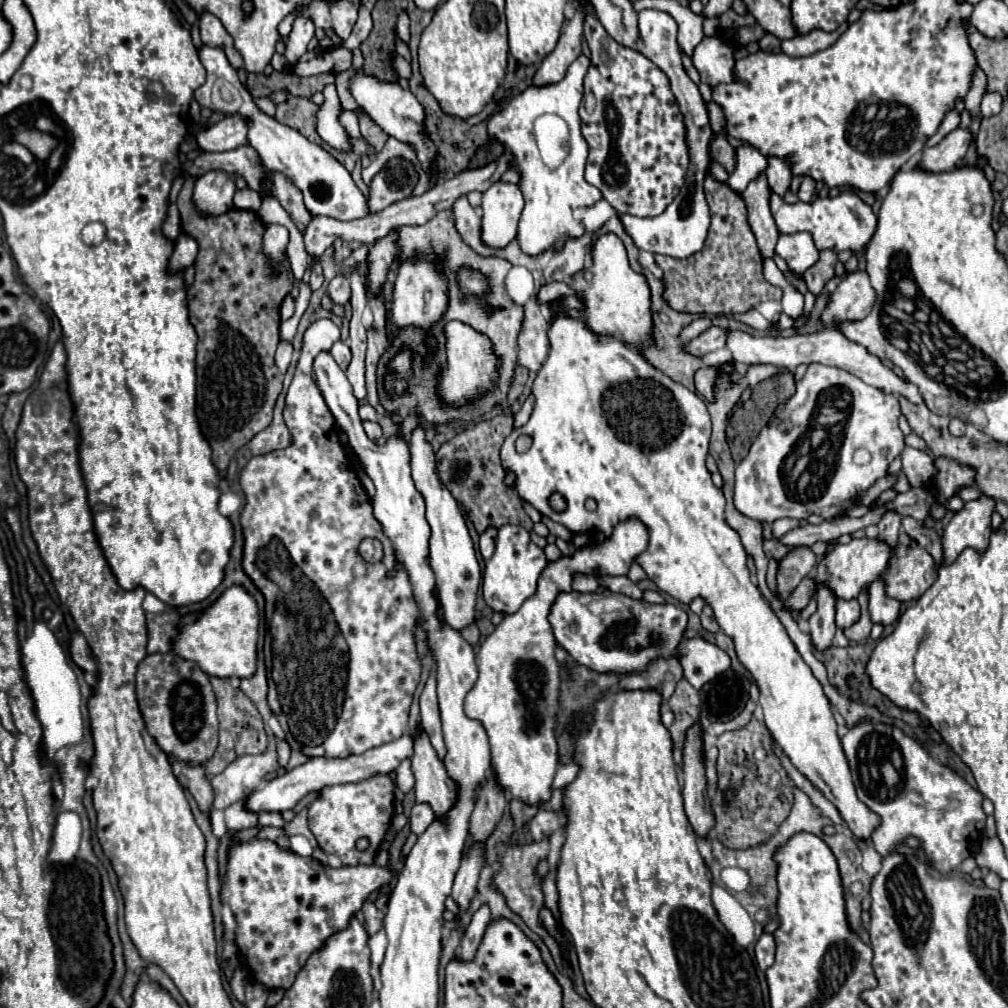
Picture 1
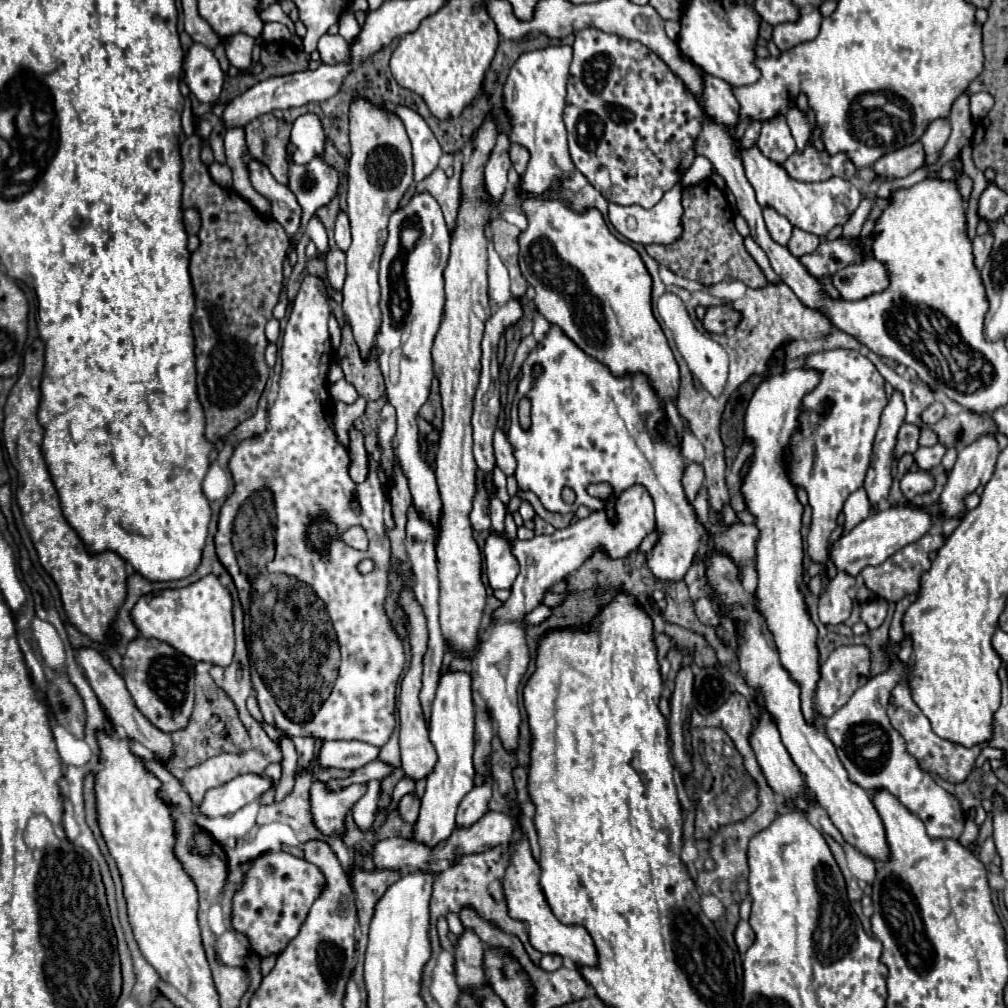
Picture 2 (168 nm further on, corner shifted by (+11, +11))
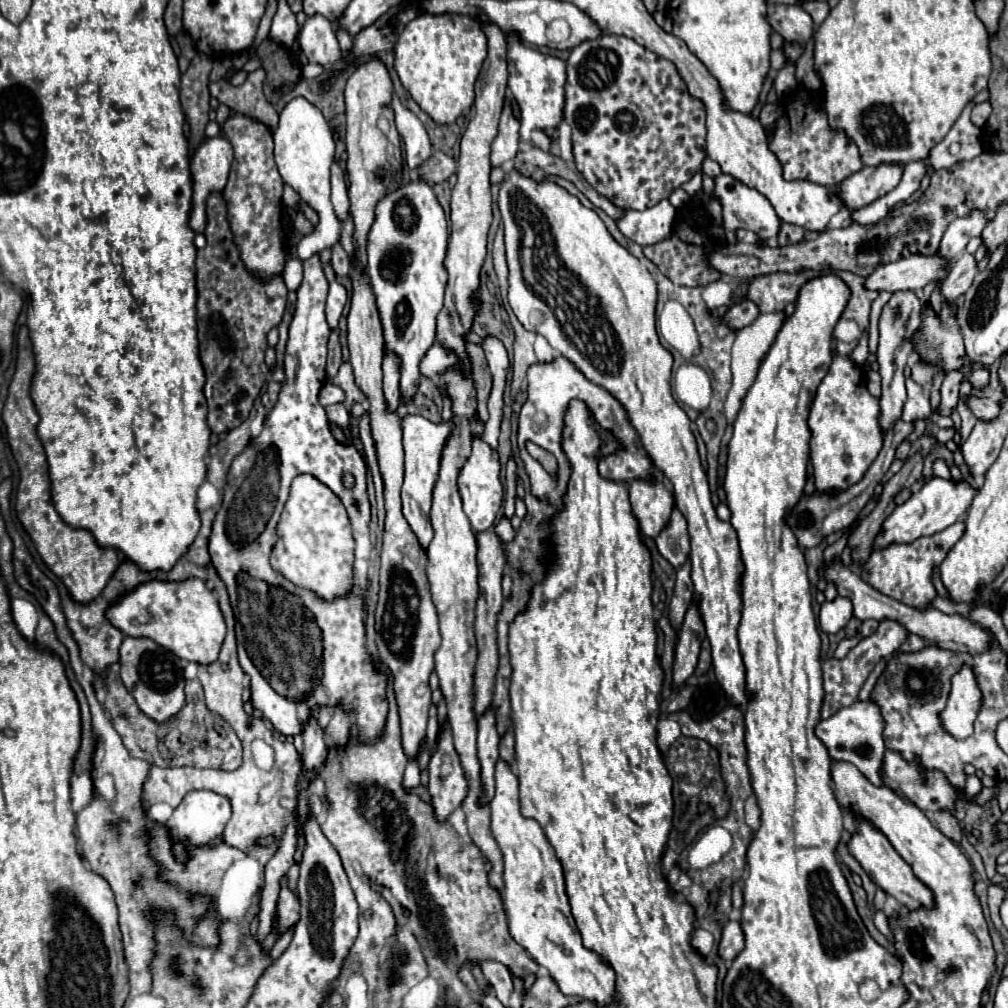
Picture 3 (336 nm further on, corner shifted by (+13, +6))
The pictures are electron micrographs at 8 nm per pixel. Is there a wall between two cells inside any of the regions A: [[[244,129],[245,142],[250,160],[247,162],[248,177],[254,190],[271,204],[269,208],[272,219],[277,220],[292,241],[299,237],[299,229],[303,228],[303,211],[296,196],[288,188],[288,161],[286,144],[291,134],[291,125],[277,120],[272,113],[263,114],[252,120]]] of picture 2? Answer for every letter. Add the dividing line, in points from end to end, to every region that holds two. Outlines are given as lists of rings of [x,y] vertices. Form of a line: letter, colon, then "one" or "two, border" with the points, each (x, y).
A: two, border (251, 157), (255, 157), (280, 183), (286, 185)

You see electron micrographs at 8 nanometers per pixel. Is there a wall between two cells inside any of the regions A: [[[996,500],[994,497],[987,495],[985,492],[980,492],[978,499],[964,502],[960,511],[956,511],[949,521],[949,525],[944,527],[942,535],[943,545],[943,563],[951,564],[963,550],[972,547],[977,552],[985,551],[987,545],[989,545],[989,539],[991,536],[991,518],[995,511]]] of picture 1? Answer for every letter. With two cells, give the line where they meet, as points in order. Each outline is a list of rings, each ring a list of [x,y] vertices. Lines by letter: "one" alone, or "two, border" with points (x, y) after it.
A: one

